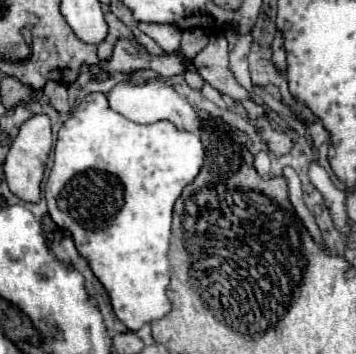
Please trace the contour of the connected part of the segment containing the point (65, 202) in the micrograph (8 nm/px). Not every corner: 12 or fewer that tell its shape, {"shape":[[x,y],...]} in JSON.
{"shape":[[85,95],[49,215],[137,331],[171,311],[171,213],[197,131]]}

